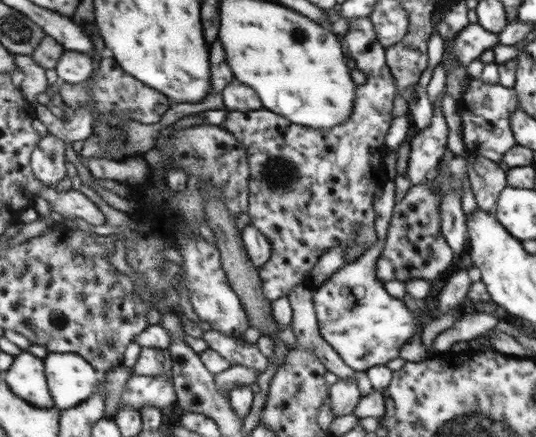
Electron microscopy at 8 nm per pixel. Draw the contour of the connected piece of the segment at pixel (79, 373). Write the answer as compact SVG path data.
M49 352L45 360L50 388L61 410L79 407L99 391L102 373L82 355Z

